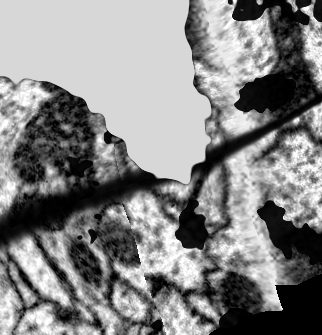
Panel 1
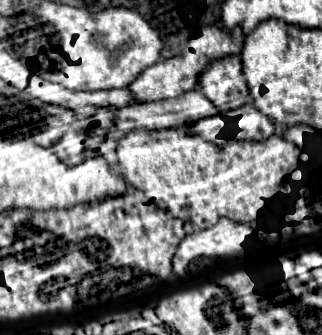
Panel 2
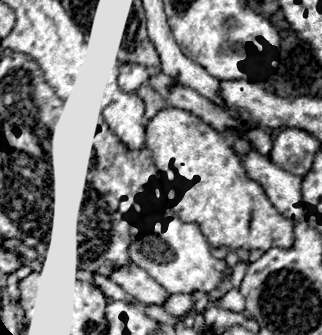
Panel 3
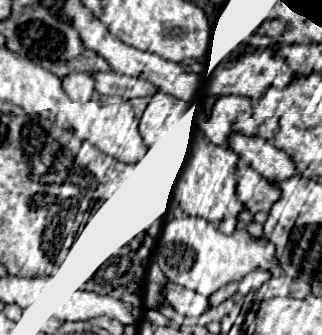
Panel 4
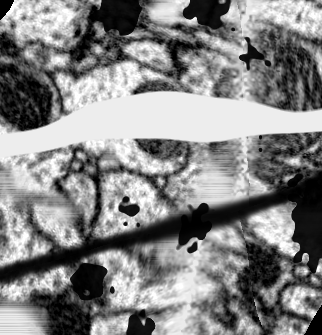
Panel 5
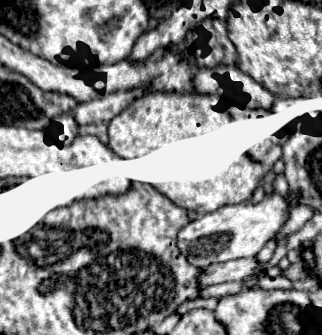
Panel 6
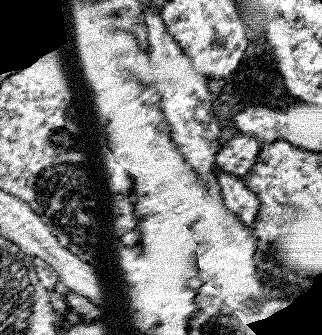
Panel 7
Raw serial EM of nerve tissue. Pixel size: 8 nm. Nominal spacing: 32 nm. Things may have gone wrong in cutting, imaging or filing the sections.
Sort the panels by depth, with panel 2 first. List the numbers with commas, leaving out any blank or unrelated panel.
2, 3, 6, 4, 5, 7, 1

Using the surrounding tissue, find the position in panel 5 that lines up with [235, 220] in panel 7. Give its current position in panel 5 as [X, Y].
[45, 194]

